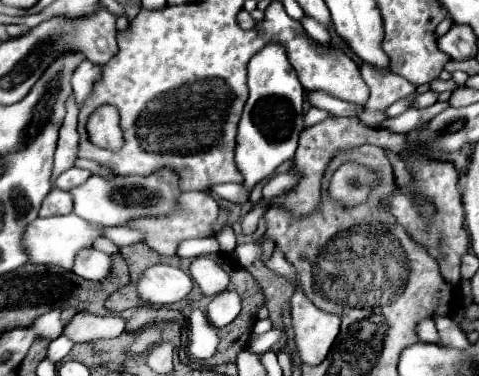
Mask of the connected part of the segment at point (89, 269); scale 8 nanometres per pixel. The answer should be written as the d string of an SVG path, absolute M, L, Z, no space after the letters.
M83 248L75 256L73 272L87 280L95 280L95 282L105 280L111 272L111 256L95 248Z

